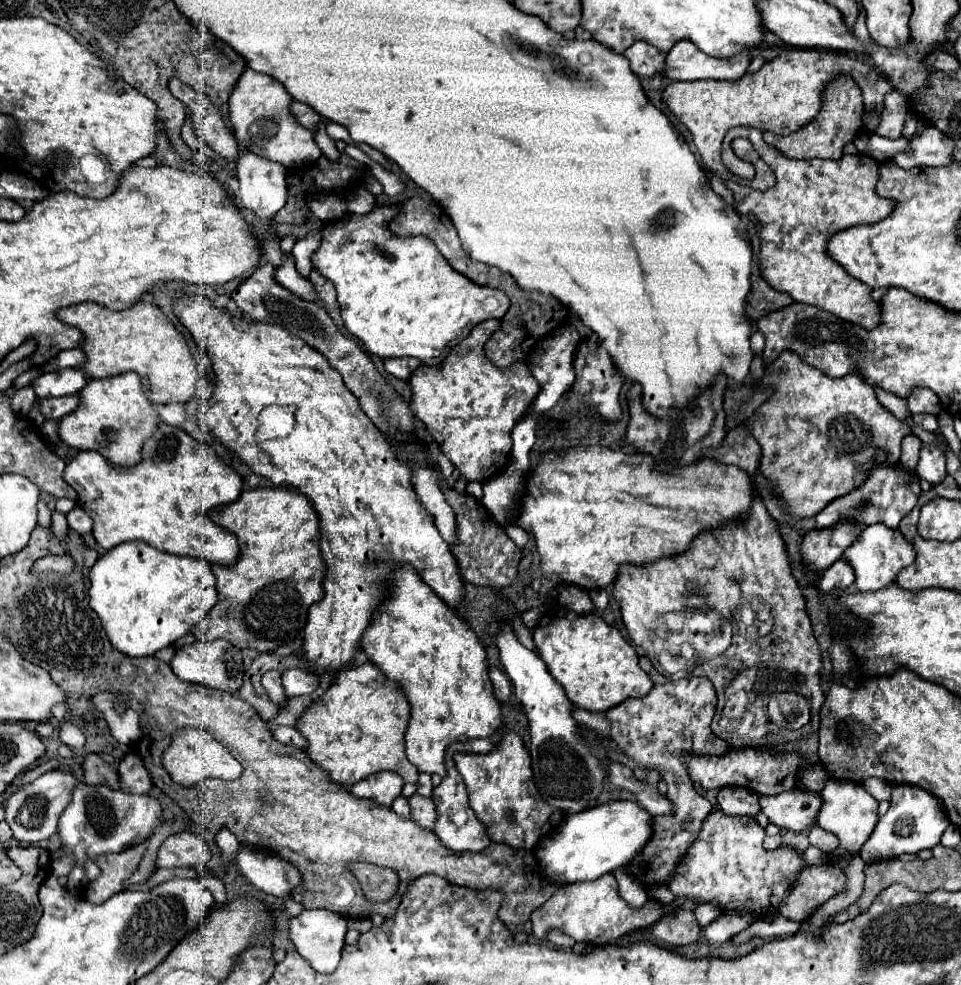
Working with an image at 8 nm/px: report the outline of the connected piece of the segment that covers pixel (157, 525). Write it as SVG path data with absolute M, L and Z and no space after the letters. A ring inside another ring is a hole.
M159 423L155 433L143 445L143 461L133 467L109 463L97 451L79 451L67 461L63 479L77 491L77 505L93 519L93 537L99 547L113 549L123 541L145 541L147 545L175 555L191 555L207 563L231 565L239 557L239 545L233 533L217 527L209 519L209 509L221 503L231 503L241 495L241 475L225 465L209 445L201 445L181 427Z

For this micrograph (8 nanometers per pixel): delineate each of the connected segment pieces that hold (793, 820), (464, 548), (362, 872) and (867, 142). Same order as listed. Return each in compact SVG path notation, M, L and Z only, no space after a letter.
M805 789L785 791L773 797L765 795L759 797L759 803L769 823L787 831L805 831L813 827L821 809L819 795Z
M443 481L443 493L447 495L447 501L451 503L459 523L459 543L451 551L459 561L461 575L473 585L485 585L491 589L503 589L511 585L517 579L517 565L521 561L523 549L517 547L507 537L507 533L489 519L487 509L475 497L449 489L445 481Z
M349 863L349 867L369 901L389 901L397 893L399 875L393 869L367 863Z
M857 133L855 135L855 147L859 149L859 153L863 155L869 155L873 157L875 161L883 163L883 161L889 161L895 157L895 153L899 151L905 151L907 149L907 139L899 137L899 139L887 139L887 137L881 137L881 135L875 135L875 133Z

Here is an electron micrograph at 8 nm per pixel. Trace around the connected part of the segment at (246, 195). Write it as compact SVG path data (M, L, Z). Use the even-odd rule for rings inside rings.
M243 153L237 159L237 179L239 179L239 199L243 209L249 209L255 213L255 217L259 217L261 221L269 223L269 233L273 237L279 237L277 227L271 223L271 219L275 217L277 211L281 211L287 203L287 171L283 171L283 167L279 167L277 163L265 163L265 159L259 159L259 155L251 155L251 153Z

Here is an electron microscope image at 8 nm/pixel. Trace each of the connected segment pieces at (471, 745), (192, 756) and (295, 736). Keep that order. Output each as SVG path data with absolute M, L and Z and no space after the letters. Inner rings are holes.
M488 738L471 739L464 743L453 743L447 749L447 757L445 757L445 767L447 767L447 777L443 777L443 781L433 789L433 801L437 807L437 823L433 827L433 833L439 837L439 841L457 853L463 851L471 851L471 853L479 853L483 849L487 849L487 845L491 845L491 839L487 835L485 825L477 819L477 815L473 813L473 809L467 803L467 791L465 791L465 783L459 775L459 771L455 769L453 763L453 755L457 752L472 753L488 753L494 747L494 744Z
M195 727L177 729L171 735L171 745L163 753L163 769L175 783L183 787L195 787L197 783L209 777L237 779L241 775L241 765L237 763L237 759L231 753L227 753L227 749L223 749L223 745L215 741L209 733Z
M271 723L269 727L271 727L271 731L273 731L273 735L275 735L277 741L295 745L295 747L299 747L299 749L305 749L307 743L305 743L303 737L299 737L299 733L297 733L295 727L281 727L281 725L273 725L273 723Z

